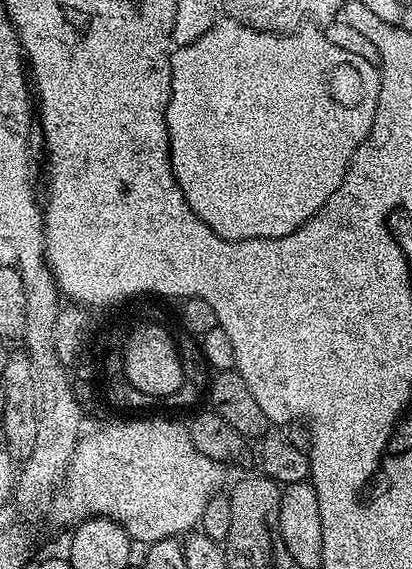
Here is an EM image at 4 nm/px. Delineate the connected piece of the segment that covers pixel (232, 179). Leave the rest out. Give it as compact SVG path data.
M217 18L213 27L190 45L176 47L171 52L170 101L166 105L164 120L168 130L168 163L176 178L178 189L186 197L190 209L218 237L230 241L243 239L277 239L297 231L306 220L314 217L322 205L342 185L342 177L362 141L370 133L380 92L378 67L350 53L350 49L338 49L330 45L323 30L296 31L293 35L280 35L276 31L259 31L239 23L237 19Z

